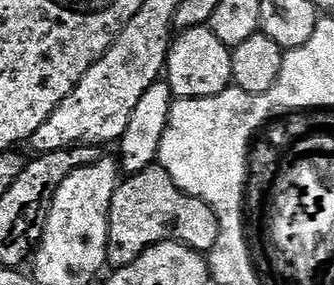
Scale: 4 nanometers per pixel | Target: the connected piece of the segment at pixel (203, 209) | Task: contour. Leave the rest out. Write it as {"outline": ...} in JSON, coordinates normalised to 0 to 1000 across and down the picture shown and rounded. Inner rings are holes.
{"outline":[[[452,575],[392,625],[368,621],[335,688],[317,916],[341,940],[395,926],[419,884],[482,849],[548,849],[578,877],[623,884],[647,856],[647,828],[659,828],[647,744],[611,702],[554,681],[488,582]]]}

